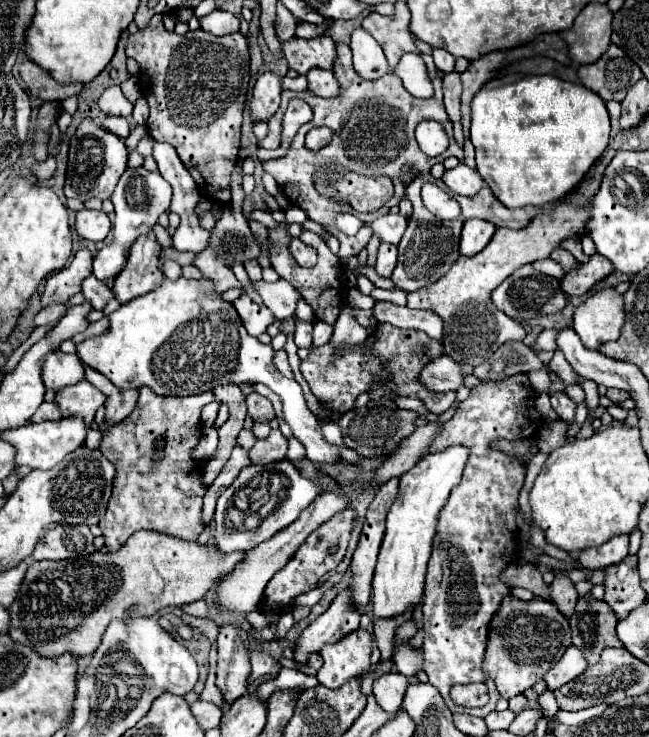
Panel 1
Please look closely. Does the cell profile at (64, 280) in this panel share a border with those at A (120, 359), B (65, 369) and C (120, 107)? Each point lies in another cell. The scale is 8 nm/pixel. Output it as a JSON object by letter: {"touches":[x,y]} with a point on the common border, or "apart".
{"A":"apart","B":"apart","C":"apart"}

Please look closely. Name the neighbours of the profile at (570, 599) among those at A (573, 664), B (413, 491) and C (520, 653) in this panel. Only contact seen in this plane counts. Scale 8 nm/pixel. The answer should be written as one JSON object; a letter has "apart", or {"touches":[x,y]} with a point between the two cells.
{"A":"apart","B":"apart","C":{"touches":[558,610]}}

